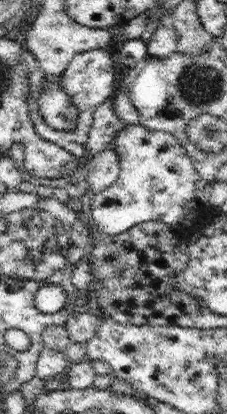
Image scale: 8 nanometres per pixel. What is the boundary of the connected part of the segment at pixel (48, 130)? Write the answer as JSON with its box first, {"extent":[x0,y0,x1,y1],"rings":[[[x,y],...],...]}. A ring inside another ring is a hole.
{"extent":[22,47,117,200],"rings":[[[25,47],[22,51],[24,63],[26,63],[26,71],[28,71],[28,81],[31,85],[31,94],[29,96],[28,108],[30,109],[30,118],[42,140],[54,142],[66,150],[66,152],[75,156],[77,167],[71,175],[64,175],[60,178],[46,178],[38,177],[38,183],[54,188],[65,188],[70,199],[80,200],[87,192],[90,192],[89,184],[87,181],[87,174],[91,168],[91,159],[87,158],[85,153],[85,144],[93,123],[93,114],[100,104],[104,103],[107,99],[113,97],[115,92],[114,86],[114,70],[116,69],[117,60],[114,59],[111,51],[108,50],[89,50],[82,53],[77,53],[69,62],[67,69],[61,76],[59,86],[70,97],[72,97],[72,104],[78,109],[77,121],[70,130],[56,130],[48,126],[44,122],[43,116],[38,112],[38,100],[44,88],[44,72],[37,66],[37,61]]]}

